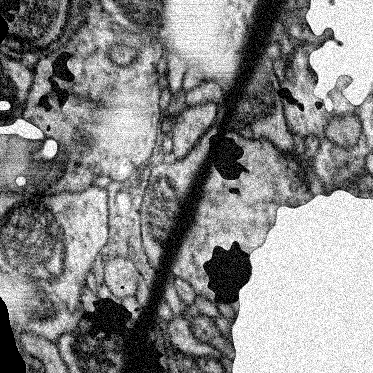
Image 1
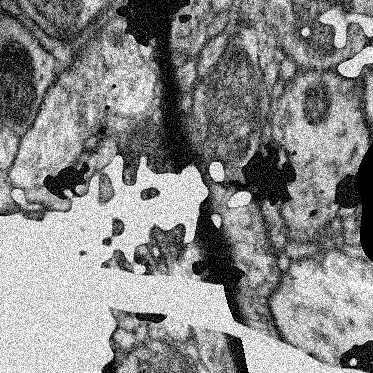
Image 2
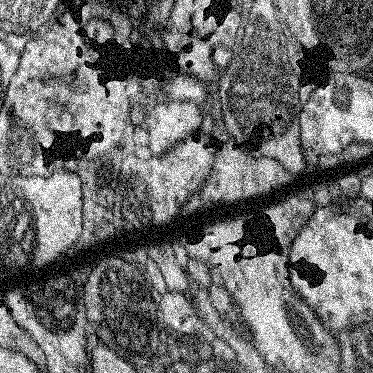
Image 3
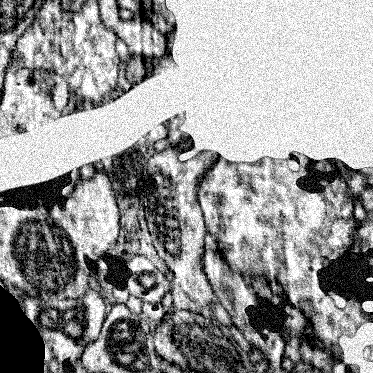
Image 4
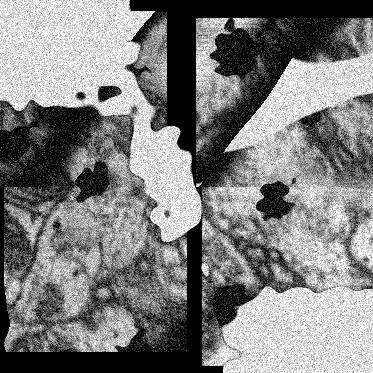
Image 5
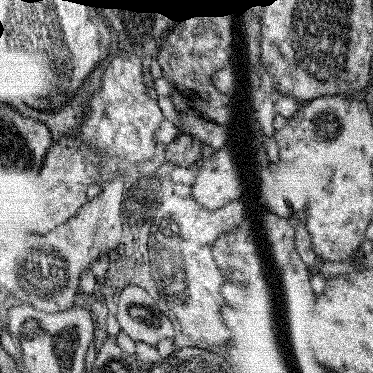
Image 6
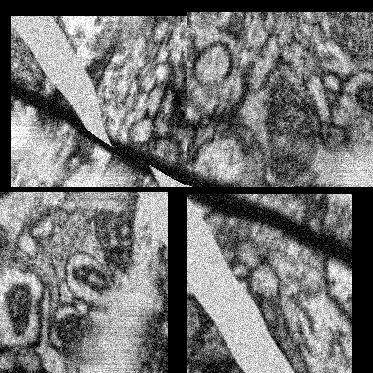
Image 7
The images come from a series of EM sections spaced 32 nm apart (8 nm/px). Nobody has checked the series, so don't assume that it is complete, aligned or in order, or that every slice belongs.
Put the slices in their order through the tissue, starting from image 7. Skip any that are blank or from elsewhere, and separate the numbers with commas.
7, 6, 2, 4, 5, 3, 1

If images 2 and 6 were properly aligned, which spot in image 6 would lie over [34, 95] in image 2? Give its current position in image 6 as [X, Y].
[31, 152]

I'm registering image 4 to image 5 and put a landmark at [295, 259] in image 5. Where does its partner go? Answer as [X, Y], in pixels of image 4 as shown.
[300, 297]

